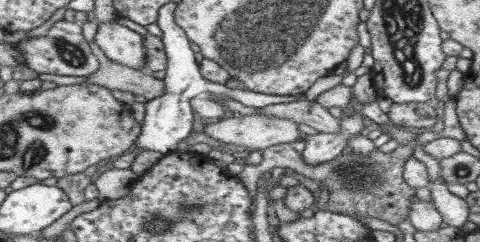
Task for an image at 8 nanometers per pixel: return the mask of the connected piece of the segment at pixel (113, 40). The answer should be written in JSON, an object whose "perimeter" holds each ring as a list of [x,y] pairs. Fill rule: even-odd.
{"perimeter":[[[115,20],[99,22],[95,42],[110,61],[145,71],[146,50],[143,35],[118,24]]]}

